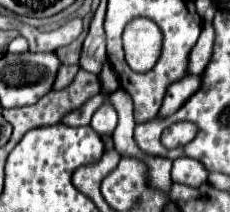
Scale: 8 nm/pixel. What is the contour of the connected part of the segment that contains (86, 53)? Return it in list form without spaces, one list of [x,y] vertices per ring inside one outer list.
[[[91,22],[89,32],[85,36],[85,42],[83,42],[79,64],[81,64],[83,70],[99,76],[105,60],[107,60],[107,54],[105,54],[105,30],[103,30],[103,24],[99,26],[99,22]]]

